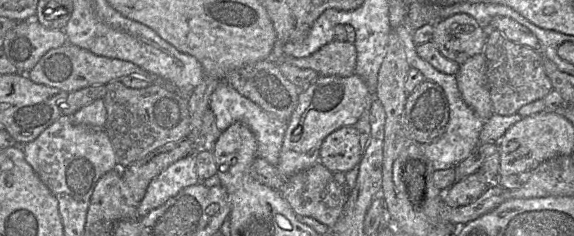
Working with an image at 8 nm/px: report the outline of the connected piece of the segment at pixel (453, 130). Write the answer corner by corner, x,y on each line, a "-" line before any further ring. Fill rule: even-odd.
407,23
400,25
396,30
396,33
403,44
407,61
411,68
415,68
423,74
426,81
432,81
443,88
449,104
449,121
445,134
436,143
419,145
424,155
432,161
435,170
455,168
461,161
468,158
479,144
479,135
485,121
482,120
464,101
455,75
448,75
438,71
417,54
417,45
413,39
413,31
414,30
412,30

